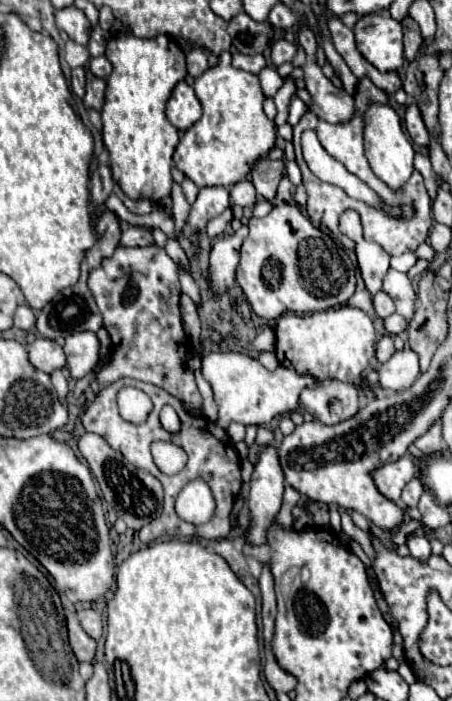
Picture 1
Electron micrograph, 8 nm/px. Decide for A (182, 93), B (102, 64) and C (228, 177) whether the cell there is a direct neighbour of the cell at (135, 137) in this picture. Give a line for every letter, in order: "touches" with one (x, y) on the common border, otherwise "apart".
A: touches (165, 108)
B: touches (111, 65)
C: touches (175, 148)

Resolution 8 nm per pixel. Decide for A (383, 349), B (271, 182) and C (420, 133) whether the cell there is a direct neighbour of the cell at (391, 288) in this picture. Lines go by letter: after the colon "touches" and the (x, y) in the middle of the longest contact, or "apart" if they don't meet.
A: apart
B: apart
C: apart

